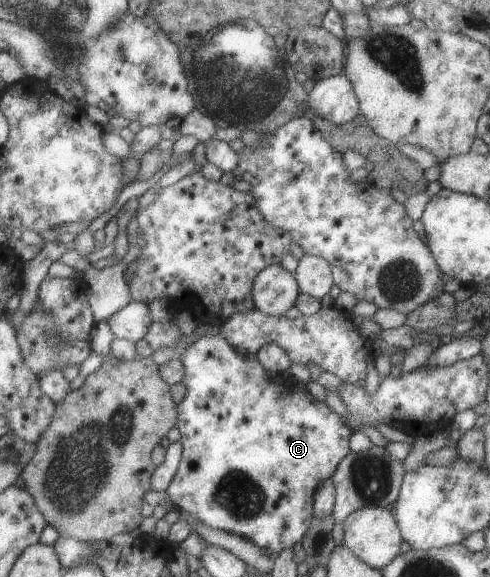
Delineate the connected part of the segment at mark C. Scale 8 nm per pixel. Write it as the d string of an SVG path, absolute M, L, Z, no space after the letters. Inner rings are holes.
M220 335L197 338L197 341L190 345L184 345L184 352L180 362L184 369L183 383L186 392L181 401L177 404L177 427L180 433L179 443L182 445L182 456L179 460L175 475L171 478L166 492L169 499L184 512L194 515L207 527L221 530L230 534L245 537L252 541L261 550L280 552L282 549L289 549L294 543L300 541L305 535L312 518L313 493L315 488L327 478L330 478L337 467L337 464L350 452L348 439L352 430L343 425L344 419L337 415L323 402L317 402L309 393L302 394L301 387L293 390L287 385L275 385L265 377L265 370L259 365L255 354L240 354L231 347Z

